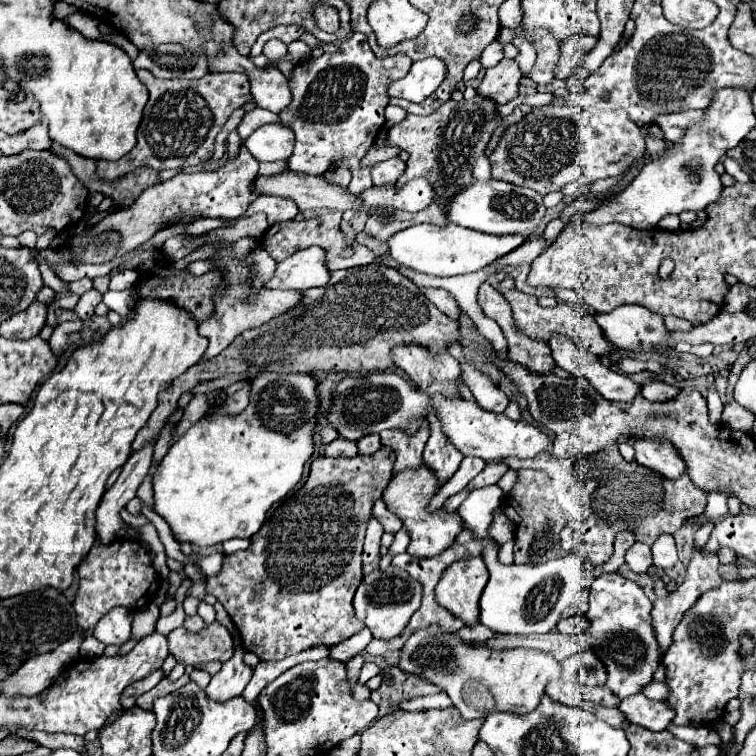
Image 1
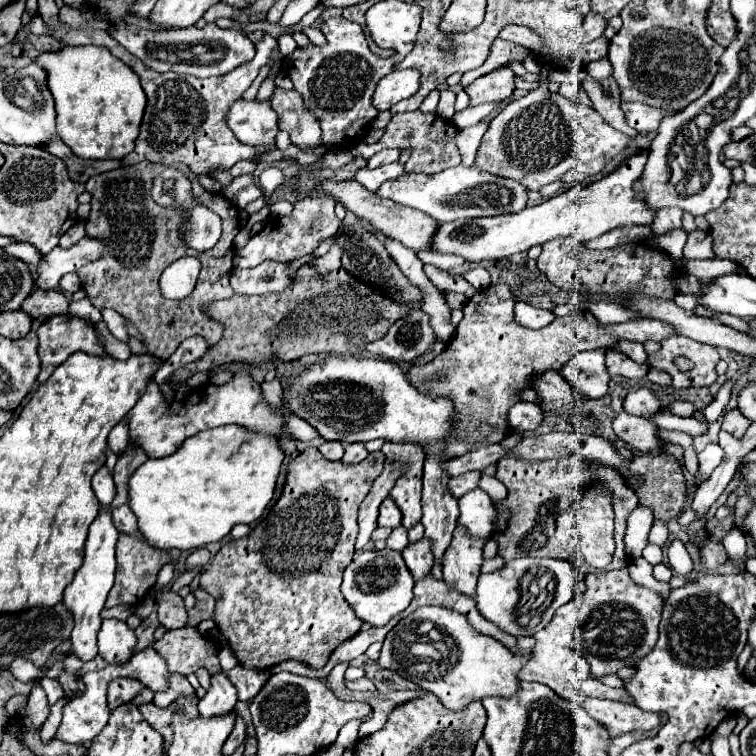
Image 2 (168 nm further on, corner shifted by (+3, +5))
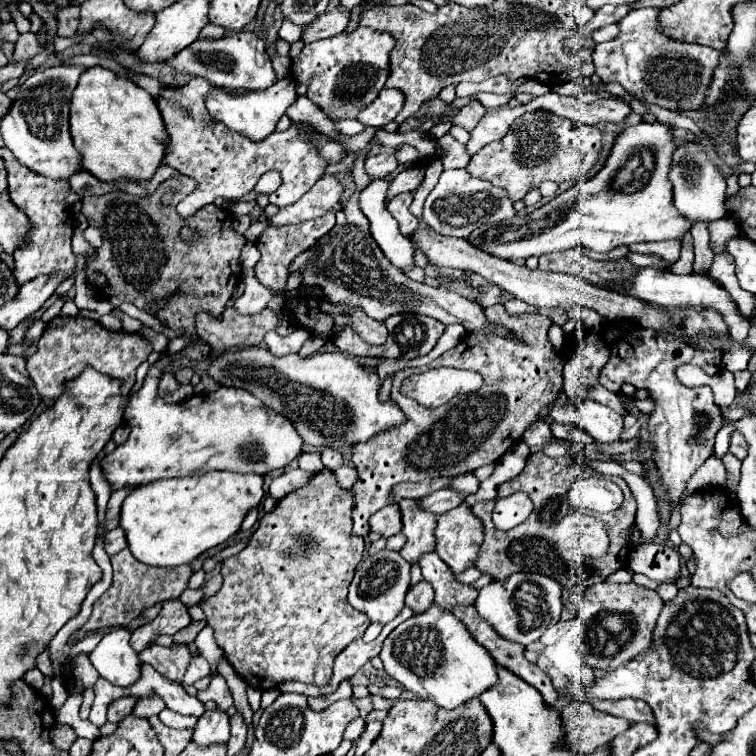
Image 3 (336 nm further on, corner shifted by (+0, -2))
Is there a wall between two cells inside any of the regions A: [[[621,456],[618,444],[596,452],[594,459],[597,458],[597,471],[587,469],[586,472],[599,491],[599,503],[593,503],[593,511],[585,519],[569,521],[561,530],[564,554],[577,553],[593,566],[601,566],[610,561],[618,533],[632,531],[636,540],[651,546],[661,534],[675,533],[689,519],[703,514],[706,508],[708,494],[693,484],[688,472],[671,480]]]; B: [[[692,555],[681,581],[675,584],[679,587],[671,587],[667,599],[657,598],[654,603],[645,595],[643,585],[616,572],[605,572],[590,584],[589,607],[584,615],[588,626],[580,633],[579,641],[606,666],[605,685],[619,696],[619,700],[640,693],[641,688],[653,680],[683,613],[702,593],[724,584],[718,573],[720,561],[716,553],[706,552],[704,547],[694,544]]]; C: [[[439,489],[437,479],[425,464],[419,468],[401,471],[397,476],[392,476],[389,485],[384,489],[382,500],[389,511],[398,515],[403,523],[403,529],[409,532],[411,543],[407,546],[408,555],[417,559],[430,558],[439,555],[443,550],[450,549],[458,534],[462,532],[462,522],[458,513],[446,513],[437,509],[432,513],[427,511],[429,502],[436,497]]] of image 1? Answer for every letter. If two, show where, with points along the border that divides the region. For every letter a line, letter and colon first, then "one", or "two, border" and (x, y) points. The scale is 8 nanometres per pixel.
A: one
B: two, border (653, 603), (650, 610), (651, 623), (661, 654)
C: one

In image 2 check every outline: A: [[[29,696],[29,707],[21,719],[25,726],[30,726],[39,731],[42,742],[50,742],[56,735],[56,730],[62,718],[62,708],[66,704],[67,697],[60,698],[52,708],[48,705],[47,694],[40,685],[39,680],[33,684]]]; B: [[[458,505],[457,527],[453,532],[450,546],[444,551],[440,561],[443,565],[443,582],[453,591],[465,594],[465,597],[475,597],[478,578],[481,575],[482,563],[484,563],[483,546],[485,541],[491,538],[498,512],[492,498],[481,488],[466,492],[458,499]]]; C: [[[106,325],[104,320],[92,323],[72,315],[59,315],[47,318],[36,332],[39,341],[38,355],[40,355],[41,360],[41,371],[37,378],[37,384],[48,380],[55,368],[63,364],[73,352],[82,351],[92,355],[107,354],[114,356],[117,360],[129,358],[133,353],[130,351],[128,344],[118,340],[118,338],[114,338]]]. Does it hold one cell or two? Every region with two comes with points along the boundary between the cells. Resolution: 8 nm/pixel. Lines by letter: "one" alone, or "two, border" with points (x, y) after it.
A: two, border (50, 708), (49, 714), (38, 730)
B: two, border (457, 527), (460, 526), (472, 538), (483, 538), (485, 540)
C: two, border (95, 323), (95, 334), (106, 353)

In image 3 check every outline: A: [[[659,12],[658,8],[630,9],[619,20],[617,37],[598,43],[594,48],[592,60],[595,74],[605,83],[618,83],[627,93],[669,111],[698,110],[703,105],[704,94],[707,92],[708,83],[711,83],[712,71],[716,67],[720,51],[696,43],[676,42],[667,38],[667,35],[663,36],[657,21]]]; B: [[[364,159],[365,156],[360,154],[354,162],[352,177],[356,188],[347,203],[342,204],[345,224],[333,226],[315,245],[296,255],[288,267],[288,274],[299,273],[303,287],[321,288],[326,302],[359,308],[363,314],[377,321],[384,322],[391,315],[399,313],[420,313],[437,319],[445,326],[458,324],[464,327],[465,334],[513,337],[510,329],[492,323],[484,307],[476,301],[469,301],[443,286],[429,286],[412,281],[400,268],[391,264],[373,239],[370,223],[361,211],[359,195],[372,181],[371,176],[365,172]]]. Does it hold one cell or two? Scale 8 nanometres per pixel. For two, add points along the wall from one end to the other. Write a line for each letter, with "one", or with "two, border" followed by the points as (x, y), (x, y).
A: one
B: one

